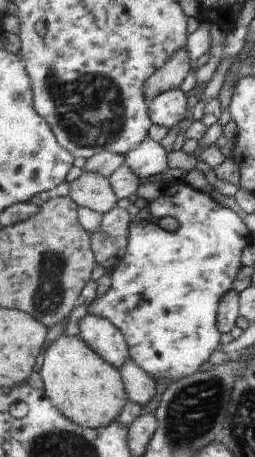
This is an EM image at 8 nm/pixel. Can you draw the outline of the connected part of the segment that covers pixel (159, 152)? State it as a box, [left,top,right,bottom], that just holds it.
[125,137,170,178]

